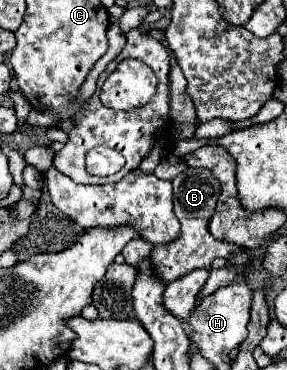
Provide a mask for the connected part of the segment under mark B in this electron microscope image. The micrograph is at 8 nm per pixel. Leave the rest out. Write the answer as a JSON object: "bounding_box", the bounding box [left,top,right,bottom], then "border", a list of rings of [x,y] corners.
{"bounding_box":[150,169,242,283],"border":[[[188,169],[180,175],[176,175],[172,179],[172,185],[174,185],[174,213],[182,225],[182,237],[178,241],[174,241],[174,245],[154,247],[154,253],[150,255],[154,277],[158,277],[162,283],[172,283],[198,267],[210,269],[210,263],[216,257],[228,259],[242,249],[234,243],[214,241],[208,233],[208,219],[212,217],[212,213],[216,209],[216,199],[220,193],[218,181],[214,181],[214,177],[210,175],[208,169]]]}

